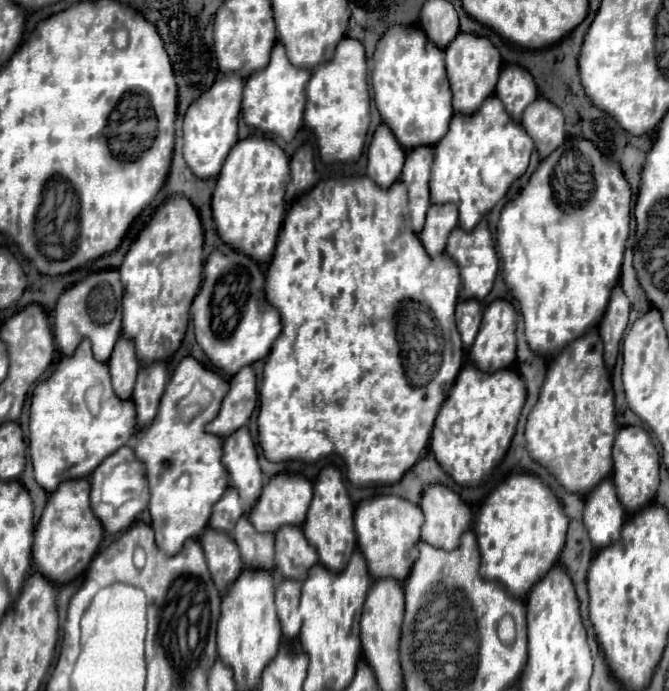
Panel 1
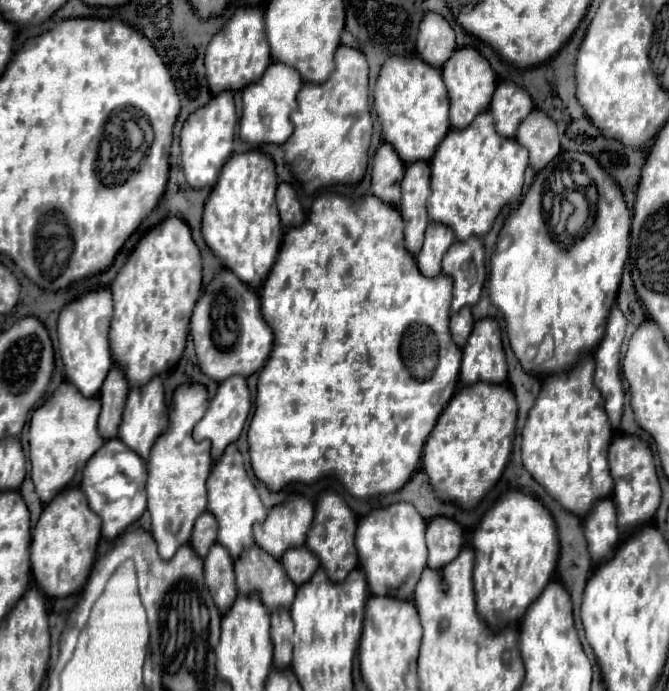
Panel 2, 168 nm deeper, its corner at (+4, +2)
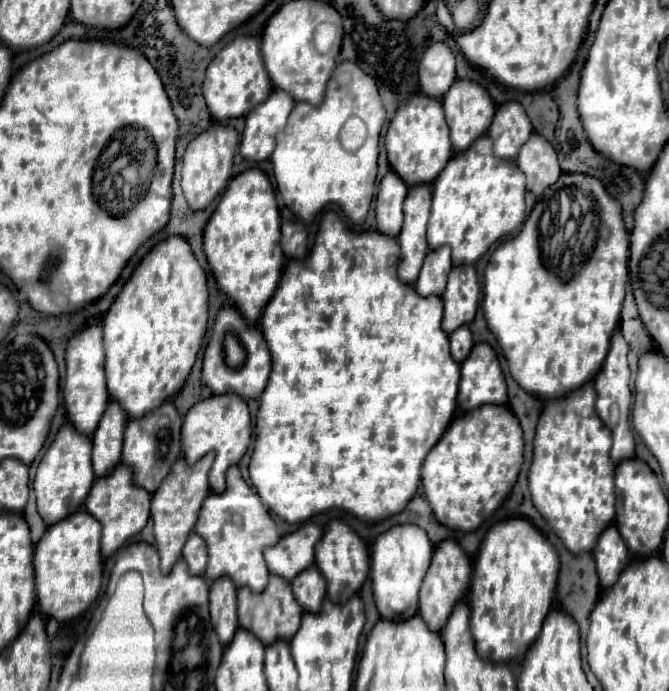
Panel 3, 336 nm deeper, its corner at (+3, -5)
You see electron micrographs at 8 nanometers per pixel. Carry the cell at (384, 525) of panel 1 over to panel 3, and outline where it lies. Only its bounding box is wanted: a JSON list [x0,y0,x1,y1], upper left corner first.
[371,524,433,622]

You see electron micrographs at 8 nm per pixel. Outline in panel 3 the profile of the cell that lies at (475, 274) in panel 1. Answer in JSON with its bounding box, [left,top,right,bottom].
[443,266,479,334]

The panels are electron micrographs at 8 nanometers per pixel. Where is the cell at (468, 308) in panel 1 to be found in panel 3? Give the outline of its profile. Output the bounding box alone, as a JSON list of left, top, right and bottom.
[449,326,473,364]

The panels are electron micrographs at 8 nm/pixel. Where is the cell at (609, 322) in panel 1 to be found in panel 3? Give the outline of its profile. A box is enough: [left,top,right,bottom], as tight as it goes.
[595,330,635,464]

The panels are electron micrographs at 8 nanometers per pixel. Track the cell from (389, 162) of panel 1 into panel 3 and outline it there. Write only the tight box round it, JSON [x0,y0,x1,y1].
[375,172,407,238]

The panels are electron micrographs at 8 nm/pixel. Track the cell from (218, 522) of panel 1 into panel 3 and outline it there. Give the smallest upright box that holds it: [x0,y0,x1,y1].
[183,532,209,576]

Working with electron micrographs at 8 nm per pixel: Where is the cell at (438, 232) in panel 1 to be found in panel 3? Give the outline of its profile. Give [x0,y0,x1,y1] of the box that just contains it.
[415,246,453,296]

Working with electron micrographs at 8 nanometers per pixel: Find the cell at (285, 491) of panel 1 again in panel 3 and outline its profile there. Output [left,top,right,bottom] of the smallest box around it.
[263,526,323,582]

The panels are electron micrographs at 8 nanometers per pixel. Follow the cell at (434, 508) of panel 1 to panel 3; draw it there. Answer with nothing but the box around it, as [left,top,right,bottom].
[419,540,471,634]

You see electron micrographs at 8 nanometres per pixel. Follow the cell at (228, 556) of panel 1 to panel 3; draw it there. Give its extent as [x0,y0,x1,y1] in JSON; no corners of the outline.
[209,578,239,646]

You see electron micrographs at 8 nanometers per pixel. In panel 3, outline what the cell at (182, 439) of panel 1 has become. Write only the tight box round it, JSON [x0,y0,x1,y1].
[151,454,213,574]

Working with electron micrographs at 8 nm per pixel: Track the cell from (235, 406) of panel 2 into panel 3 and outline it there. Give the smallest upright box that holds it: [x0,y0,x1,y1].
[181,394,251,494]

